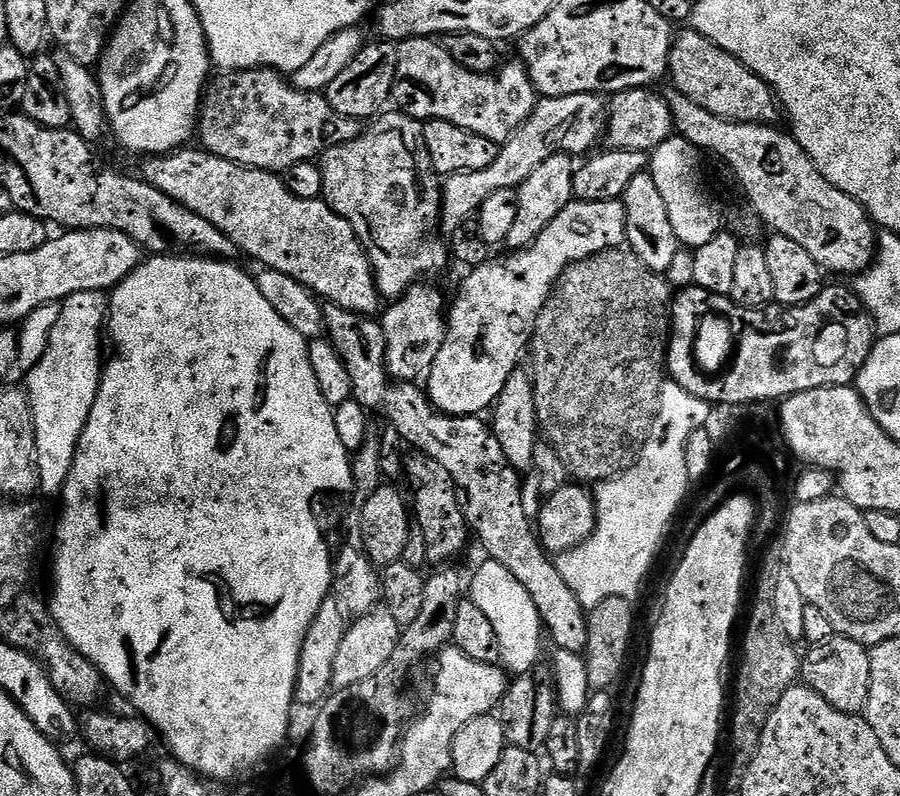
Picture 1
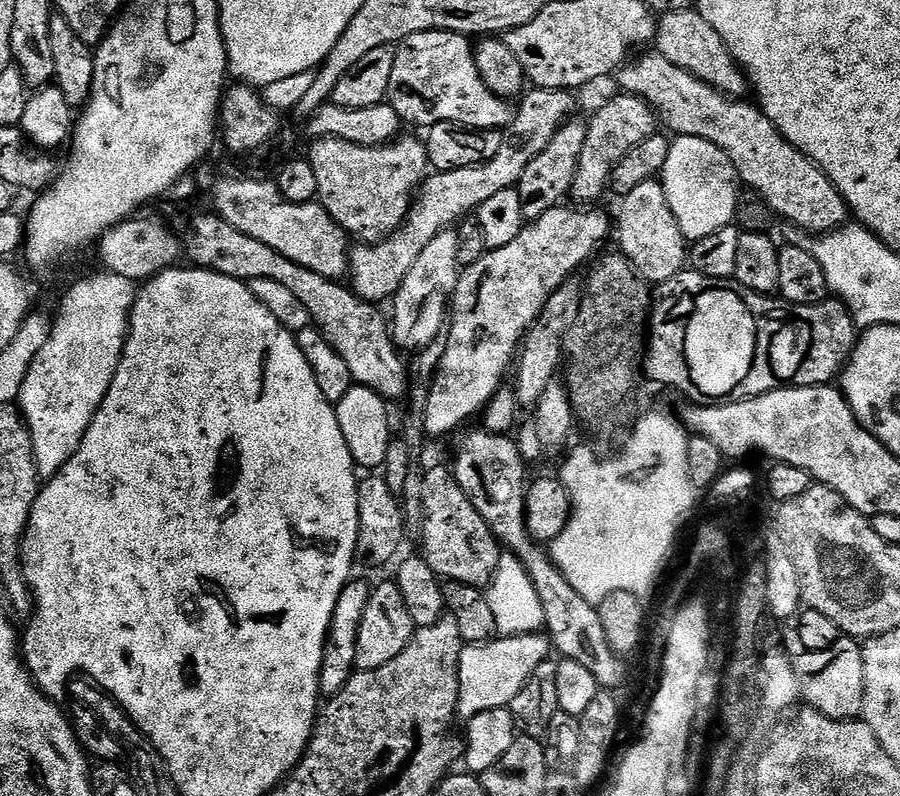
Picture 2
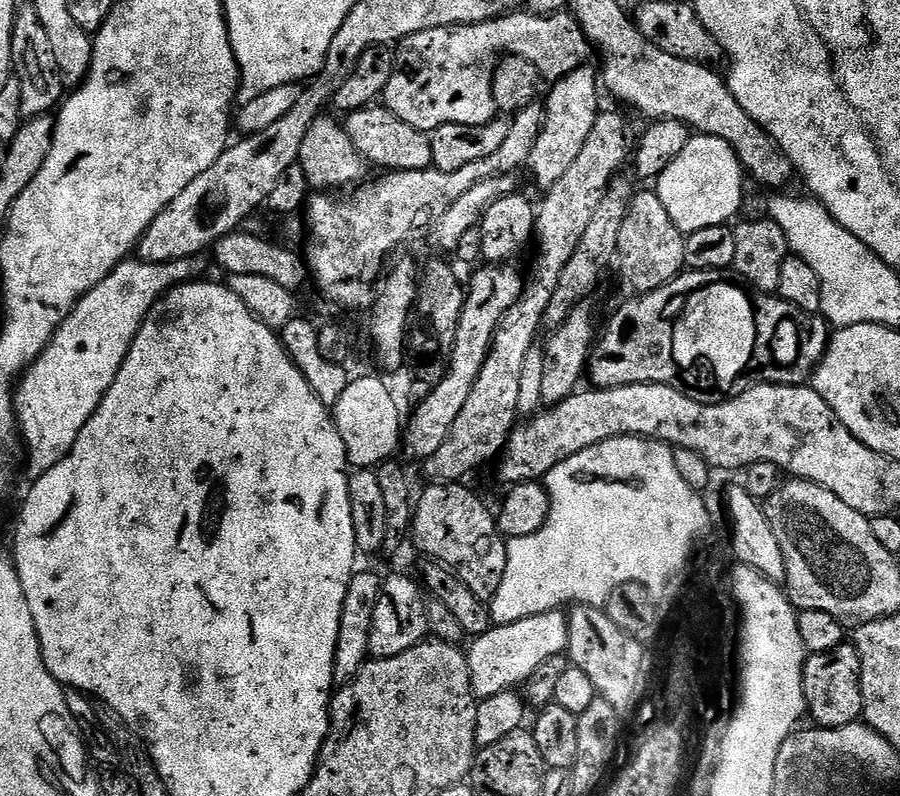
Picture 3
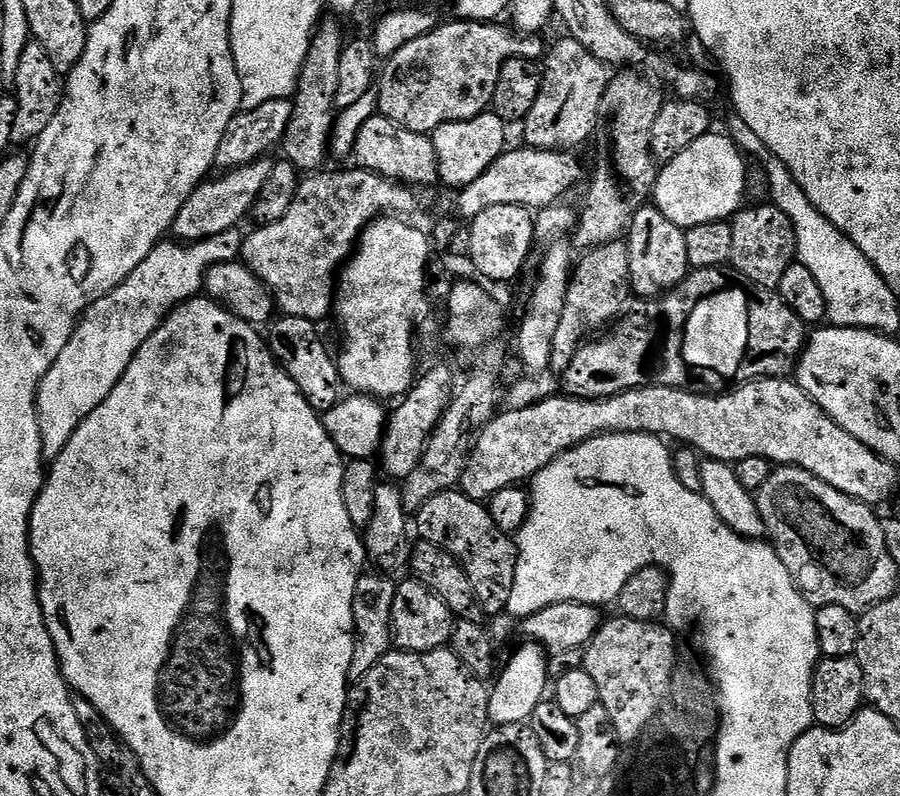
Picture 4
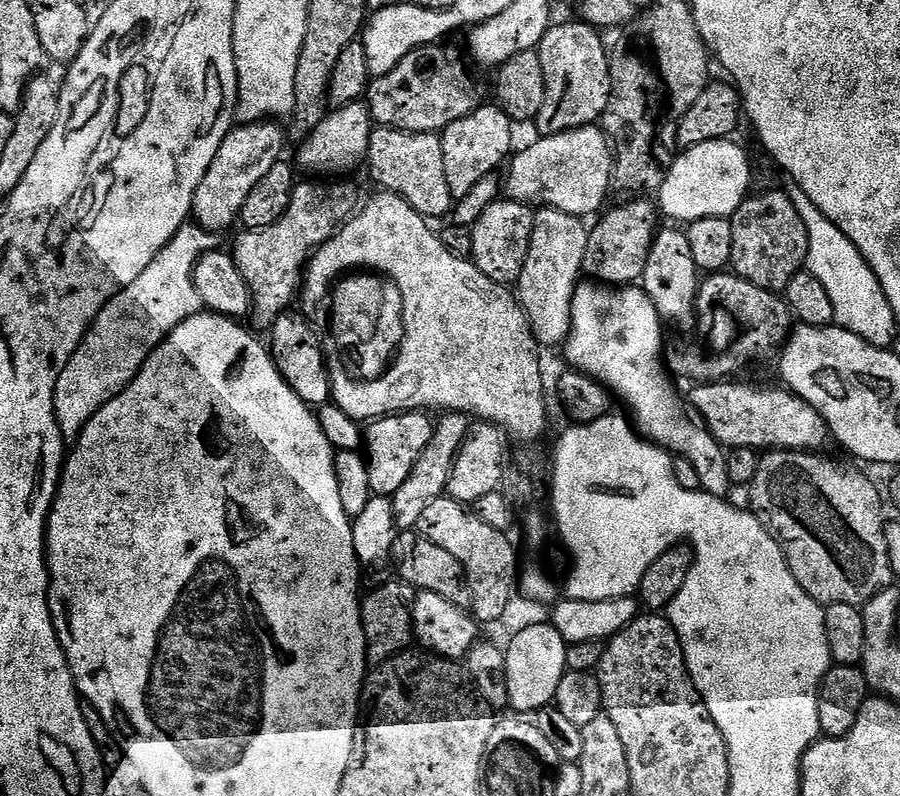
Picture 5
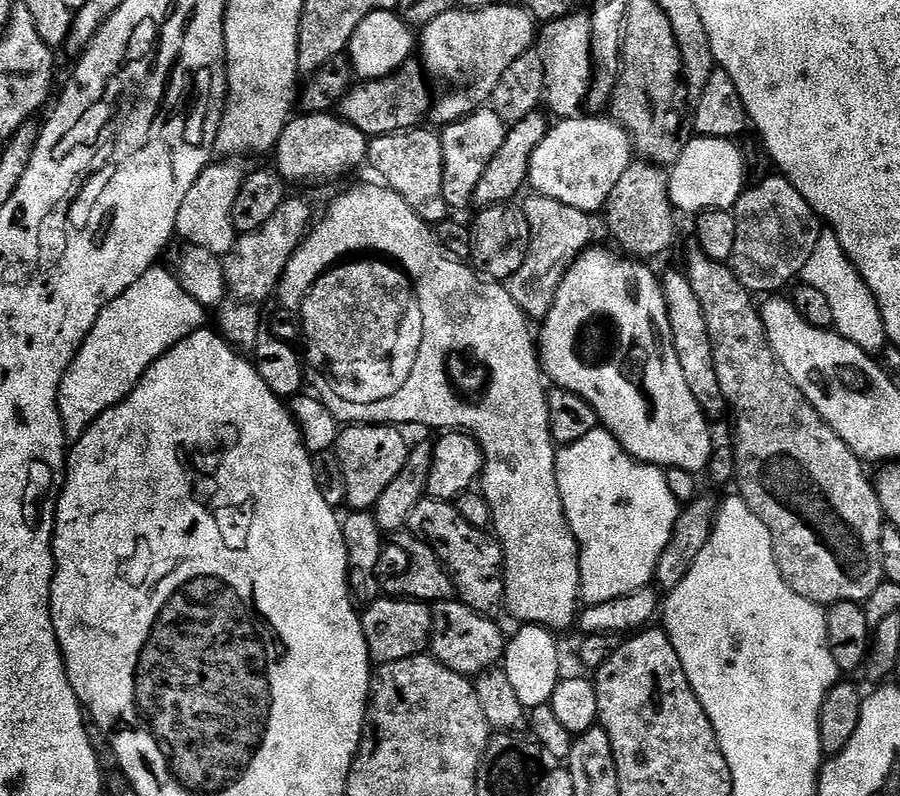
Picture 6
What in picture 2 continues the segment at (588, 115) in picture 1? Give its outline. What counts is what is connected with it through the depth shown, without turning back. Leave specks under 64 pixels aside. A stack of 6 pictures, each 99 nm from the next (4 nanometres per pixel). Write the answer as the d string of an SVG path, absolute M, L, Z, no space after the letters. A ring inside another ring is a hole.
M533 87L525 91L519 97L518 107L503 133L504 141L494 158L462 170L433 171L421 184L408 211L408 219L394 235L378 244L357 243L349 251L346 276L352 279L350 287L356 296L377 306L383 305L383 300L384 303L391 301L402 286L402 278L410 274L410 266L414 266L418 254L426 250L431 239L439 232L447 232L459 225L492 195L507 188L516 188L526 166L530 166L530 162L534 162L534 158L550 146L550 138L554 138L557 130L573 115L572 96L571 91L558 88Z

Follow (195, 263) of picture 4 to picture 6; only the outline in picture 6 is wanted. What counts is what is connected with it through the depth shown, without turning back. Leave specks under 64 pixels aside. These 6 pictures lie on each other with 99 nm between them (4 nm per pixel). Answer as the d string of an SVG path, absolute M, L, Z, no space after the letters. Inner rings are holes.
M154 266L134 286L114 298L98 314L90 334L60 383L58 410L65 437L74 442L106 410L121 404L148 367L197 328L205 327L206 309L186 292L175 275Z

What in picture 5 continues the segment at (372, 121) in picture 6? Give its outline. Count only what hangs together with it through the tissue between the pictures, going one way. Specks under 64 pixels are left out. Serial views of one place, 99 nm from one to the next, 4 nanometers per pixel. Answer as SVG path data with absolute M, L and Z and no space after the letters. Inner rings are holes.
M427 44L425 48L414 50L410 54L406 54L406 58L402 58L402 62L398 62L398 66L394 70L390 70L390 74L377 76L369 83L366 93L366 107L377 125L397 128L403 132L435 132L440 134L443 133L446 126L450 126L450 122L464 118L466 114L470 114L480 107L482 97L480 97L479 90L476 89L475 78L468 73L468 68L460 61L459 54L452 48L444 47Z

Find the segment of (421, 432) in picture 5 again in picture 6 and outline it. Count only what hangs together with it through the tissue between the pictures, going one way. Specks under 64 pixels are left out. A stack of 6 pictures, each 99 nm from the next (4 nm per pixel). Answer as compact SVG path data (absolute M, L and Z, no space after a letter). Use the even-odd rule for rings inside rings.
M357 424L352 428L345 427L336 440L334 449L335 459L340 466L340 475L344 478L344 494L346 504L352 510L375 509L378 498L394 477L406 466L406 458L410 451L410 444L404 441L399 427L387 424Z

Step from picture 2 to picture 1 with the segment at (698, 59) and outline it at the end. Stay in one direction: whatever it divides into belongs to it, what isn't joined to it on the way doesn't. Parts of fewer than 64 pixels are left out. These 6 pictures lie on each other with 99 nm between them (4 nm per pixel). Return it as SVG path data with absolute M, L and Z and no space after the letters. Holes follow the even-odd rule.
M691 26L685 28L685 32L675 33L668 59L670 80L676 83L673 84L675 91L683 93L695 104L723 120L775 125L776 119L781 119L782 108L772 87L761 76L750 71L741 60L710 42L710 38Z

